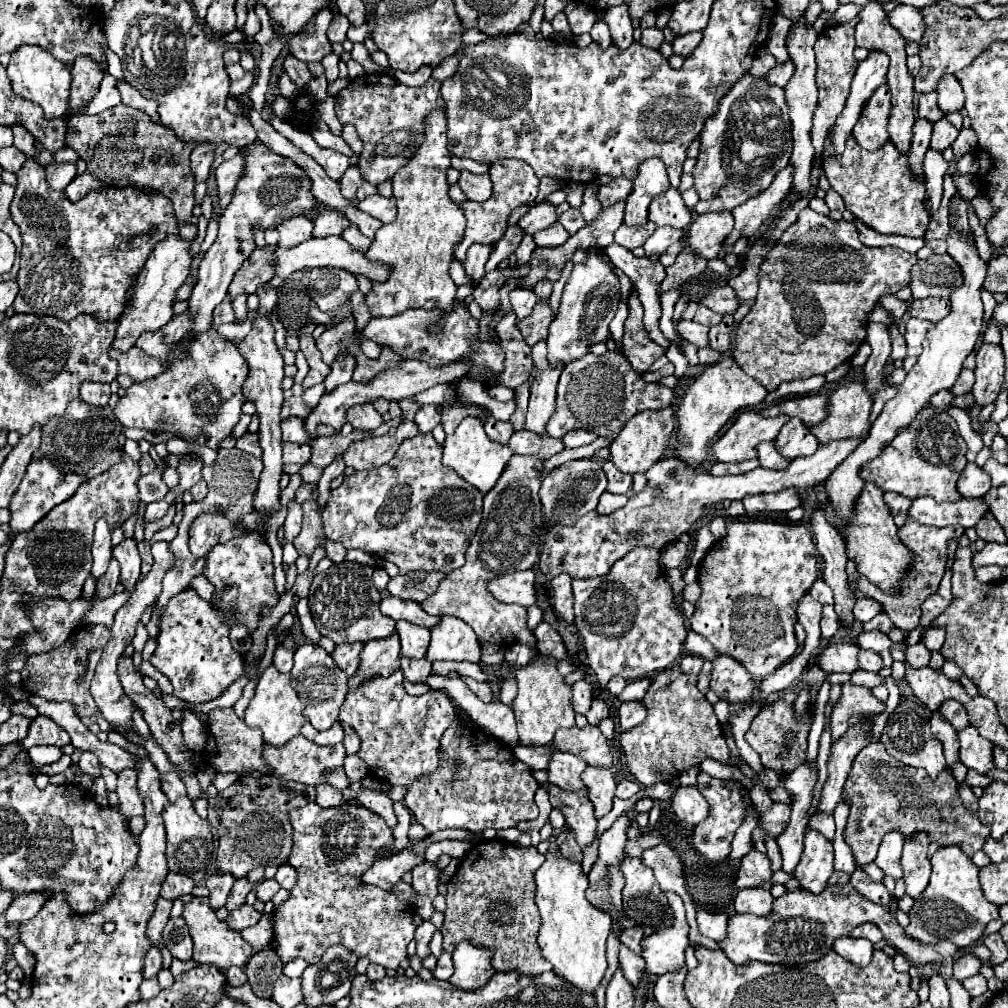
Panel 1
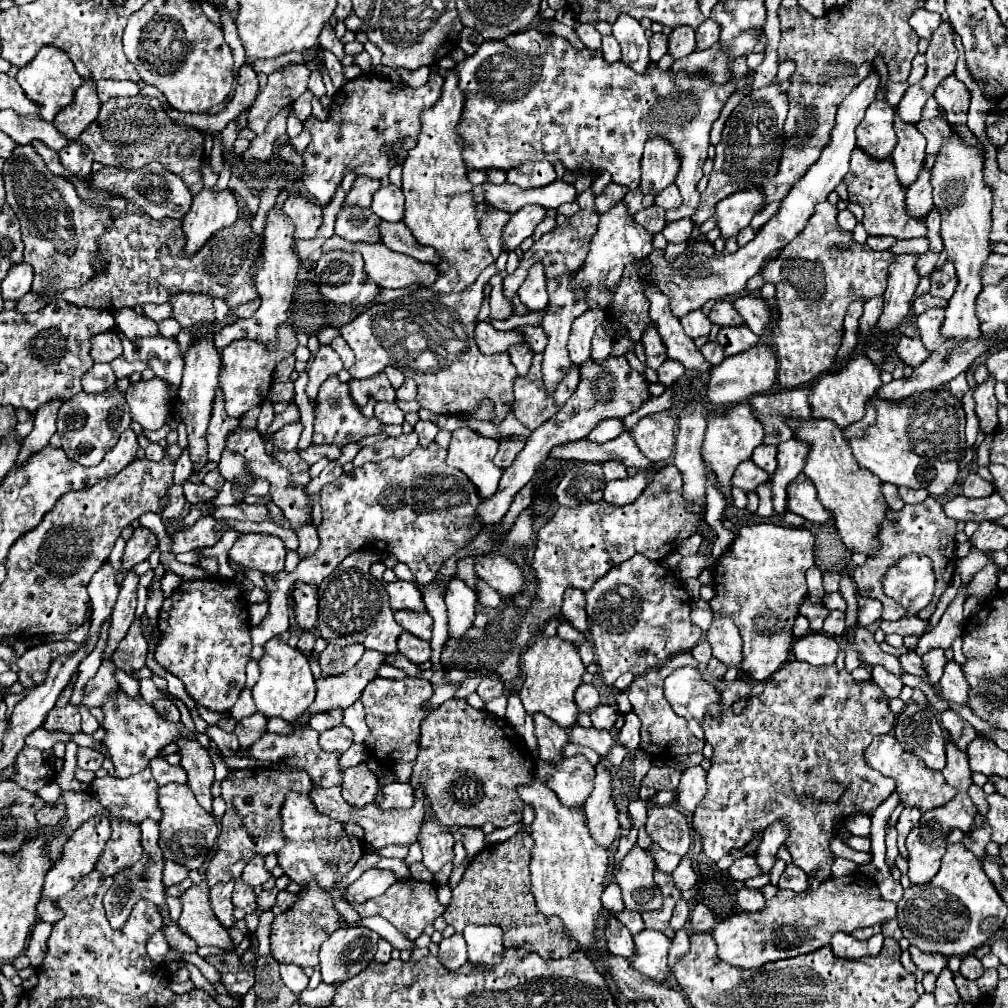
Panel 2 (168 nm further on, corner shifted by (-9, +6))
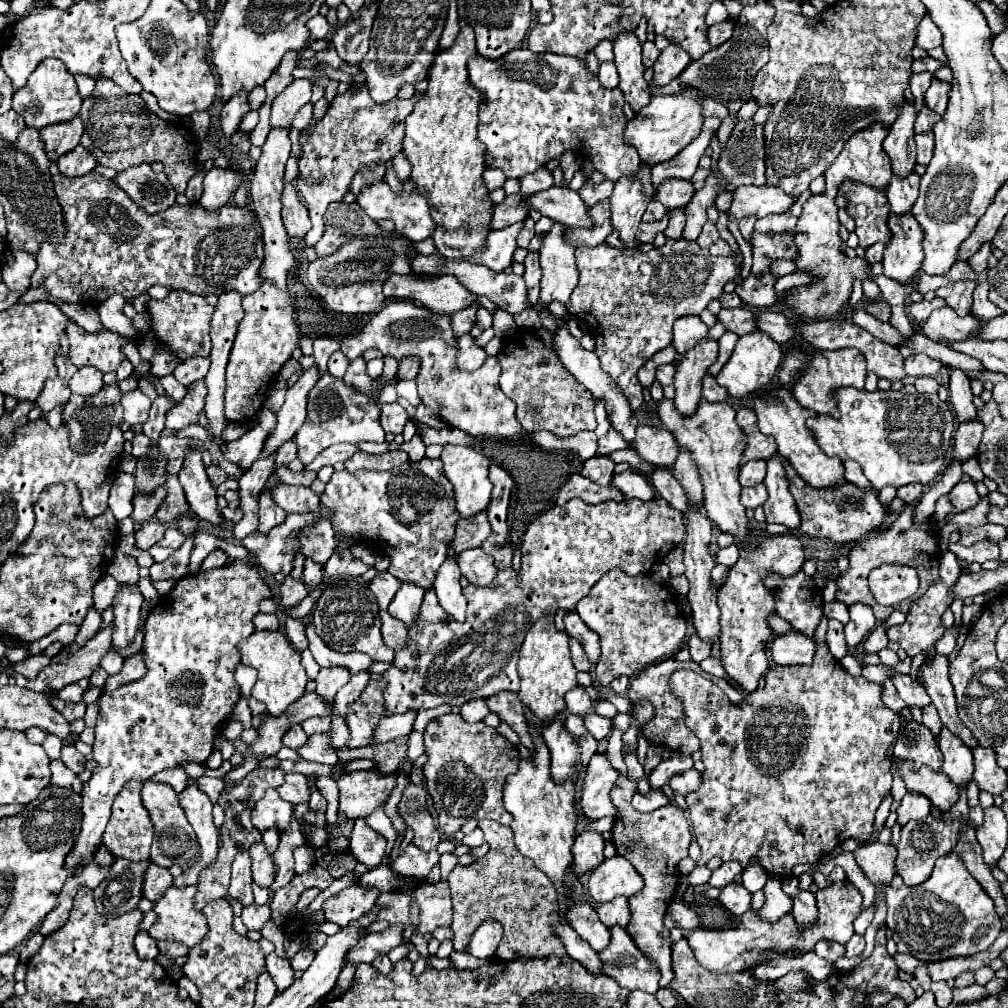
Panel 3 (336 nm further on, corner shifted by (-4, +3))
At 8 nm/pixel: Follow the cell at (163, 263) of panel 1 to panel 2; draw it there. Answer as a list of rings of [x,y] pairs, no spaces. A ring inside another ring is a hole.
[[[203,189],[191,205],[189,215],[183,219],[185,255],[197,253],[219,229],[233,225],[239,217],[237,201],[231,191],[215,195],[211,189]]]

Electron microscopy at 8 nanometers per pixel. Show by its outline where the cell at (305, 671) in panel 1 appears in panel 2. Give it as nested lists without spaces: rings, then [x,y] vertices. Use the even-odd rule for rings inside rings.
[[[333,709],[333,711],[327,711],[327,713],[317,713],[317,715],[311,715],[309,719],[309,727],[323,733],[335,725],[339,725],[343,719],[343,711],[341,709]]]

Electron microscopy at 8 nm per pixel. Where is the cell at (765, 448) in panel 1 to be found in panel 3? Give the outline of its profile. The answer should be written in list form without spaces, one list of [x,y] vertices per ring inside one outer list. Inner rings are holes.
[[[752,460],[740,468],[740,486],[756,486],[766,476],[766,460]]]

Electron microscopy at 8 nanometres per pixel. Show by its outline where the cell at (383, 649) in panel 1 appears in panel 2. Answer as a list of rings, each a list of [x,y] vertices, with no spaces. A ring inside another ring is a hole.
[[[365,651],[361,661],[349,669],[345,675],[329,675],[317,679],[317,697],[313,701],[313,707],[305,713],[305,719],[299,719],[297,723],[307,723],[309,715],[313,711],[329,711],[329,707],[349,707],[353,701],[357,701],[373,679],[377,679],[377,671],[387,665],[387,653],[381,651]]]

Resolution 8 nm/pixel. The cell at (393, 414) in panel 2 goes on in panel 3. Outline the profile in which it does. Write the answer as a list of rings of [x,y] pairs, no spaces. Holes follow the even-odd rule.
[[[384,404],[382,406],[382,428],[392,434],[402,434],[408,422],[408,414],[400,404]]]

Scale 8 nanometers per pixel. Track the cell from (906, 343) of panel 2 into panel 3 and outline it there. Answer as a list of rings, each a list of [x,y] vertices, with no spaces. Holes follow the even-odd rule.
[[[914,354],[914,356],[906,358],[904,368],[906,368],[906,374],[912,378],[918,378],[918,376],[932,376],[934,378],[940,372],[942,362],[932,360],[926,354]]]

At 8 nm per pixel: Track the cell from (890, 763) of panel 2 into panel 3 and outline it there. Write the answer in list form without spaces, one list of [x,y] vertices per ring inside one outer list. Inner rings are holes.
[[[892,758],[892,762],[898,764],[898,772],[904,778],[906,788],[926,794],[936,808],[948,812],[958,802],[960,788],[952,786],[952,782],[948,782],[948,776],[944,772],[934,772],[928,770],[926,766],[922,766],[920,772],[912,772],[908,762],[900,764],[896,758]]]

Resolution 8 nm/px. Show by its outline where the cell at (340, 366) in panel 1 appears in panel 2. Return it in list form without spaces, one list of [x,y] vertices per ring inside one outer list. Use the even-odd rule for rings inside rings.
[[[491,263],[465,291],[457,295],[439,295],[429,289],[417,289],[411,295],[399,297],[391,303],[373,303],[365,313],[357,319],[341,327],[341,335],[345,337],[347,345],[355,353],[355,363],[349,369],[351,375],[377,375],[377,365],[395,365],[397,369],[405,371],[407,377],[413,377],[417,383],[417,401],[423,409],[433,413],[469,413],[473,411],[483,399],[491,399],[495,403],[495,419],[493,423],[503,421],[505,413],[511,411],[513,403],[513,381],[517,377],[515,365],[509,359],[509,353],[493,353],[483,355],[475,343],[475,327],[477,315],[483,303],[483,285],[497,273],[497,265]]]

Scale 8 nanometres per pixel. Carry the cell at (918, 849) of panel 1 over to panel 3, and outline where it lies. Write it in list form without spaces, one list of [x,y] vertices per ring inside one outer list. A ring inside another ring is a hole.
[[[962,786],[960,790],[962,790],[960,802],[952,808],[952,812],[944,814],[944,820],[934,820],[932,816],[928,816],[928,818],[920,820],[920,822],[912,820],[912,822],[908,822],[908,824],[902,826],[902,838],[898,842],[896,868],[898,868],[898,874],[902,876],[902,880],[904,880],[906,886],[922,884],[928,878],[928,874],[932,872],[932,866],[934,866],[936,858],[950,854],[952,848],[956,846],[958,834],[960,834],[960,826],[966,824],[966,818],[968,818],[968,804],[964,800],[966,788]]]

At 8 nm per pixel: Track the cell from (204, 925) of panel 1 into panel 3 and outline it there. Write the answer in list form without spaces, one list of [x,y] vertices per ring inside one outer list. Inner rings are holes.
[[[170,886],[154,902],[154,912],[158,920],[148,928],[148,934],[154,940],[178,940],[186,946],[194,946],[204,938],[206,922],[204,914],[192,910],[192,898],[196,886]]]

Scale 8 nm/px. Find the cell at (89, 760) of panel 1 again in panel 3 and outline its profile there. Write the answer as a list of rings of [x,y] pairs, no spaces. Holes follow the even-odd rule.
[[[64,744],[62,746],[62,756],[60,760],[74,772],[74,774],[80,774],[84,770],[84,764],[86,764],[86,758],[72,746],[72,744]]]

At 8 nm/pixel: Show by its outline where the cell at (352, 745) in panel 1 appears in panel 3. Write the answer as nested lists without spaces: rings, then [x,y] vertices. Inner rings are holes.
[[[360,672],[360,674],[354,674],[354,676],[346,682],[346,686],[342,686],[342,688],[338,690],[334,708],[338,710],[340,716],[346,714],[346,706],[348,706],[350,702],[354,702],[356,698],[360,698],[360,694],[362,694],[362,690],[366,688],[368,680],[370,680],[370,674],[368,674],[368,672]]]

